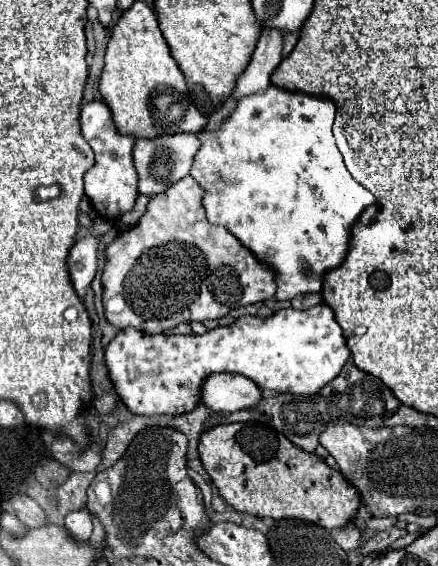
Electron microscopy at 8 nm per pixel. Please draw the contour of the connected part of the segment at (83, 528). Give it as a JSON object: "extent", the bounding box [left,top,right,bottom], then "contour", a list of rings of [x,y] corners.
{"extent":[66,509,92,543],"contour":[[[88,509],[84,511],[70,511],[66,515],[66,531],[68,535],[78,541],[78,543],[86,543],[90,533],[92,533],[92,517],[88,513]]]}

